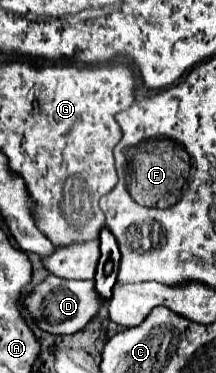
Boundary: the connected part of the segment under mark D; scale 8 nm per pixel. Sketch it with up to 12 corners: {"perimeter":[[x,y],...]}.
{"perimeter":[[51,274],[23,298],[29,320],[75,334],[97,316],[93,280]]}

